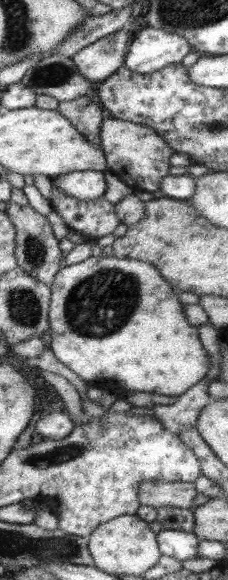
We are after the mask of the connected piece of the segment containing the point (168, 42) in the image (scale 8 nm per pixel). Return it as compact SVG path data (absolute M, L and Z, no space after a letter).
M148 26L131 41L124 57L124 66L143 75L152 74L164 67L180 64L193 49L184 36Z

